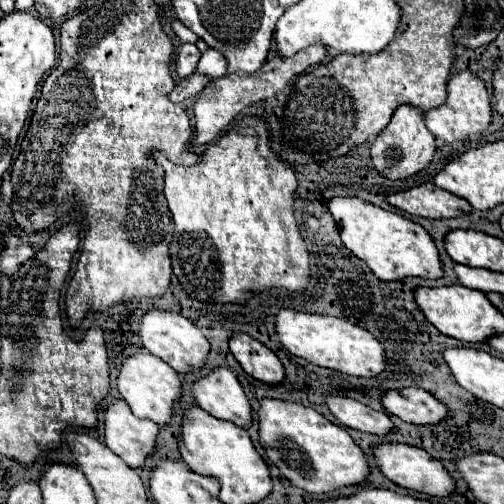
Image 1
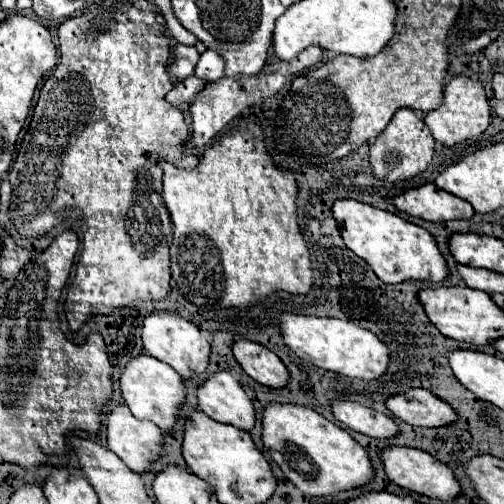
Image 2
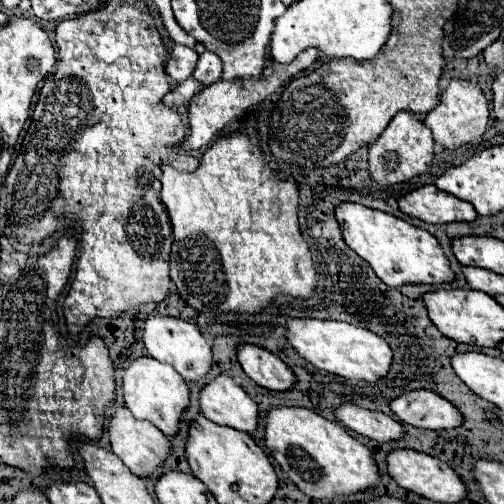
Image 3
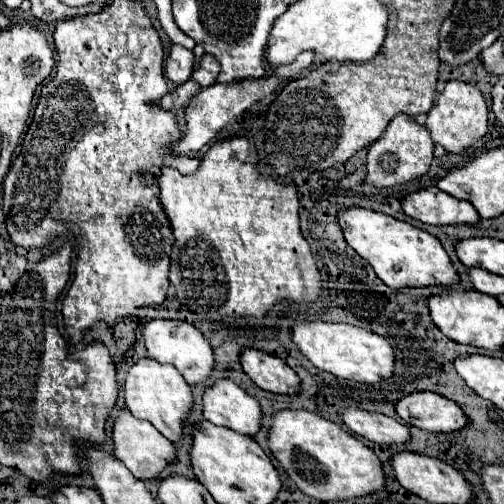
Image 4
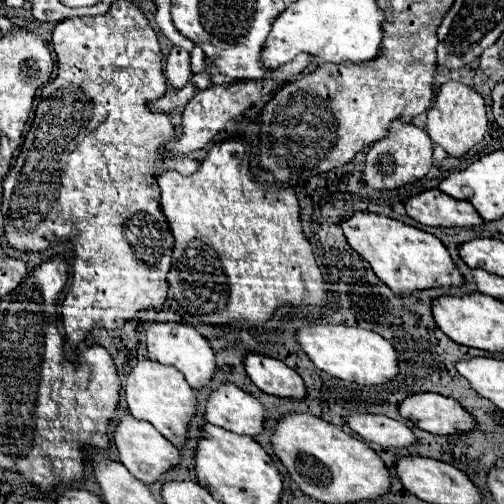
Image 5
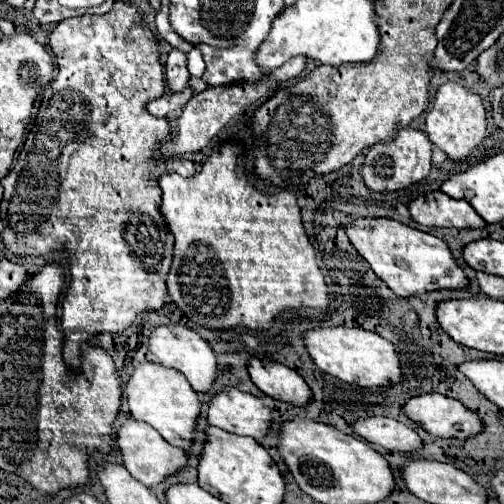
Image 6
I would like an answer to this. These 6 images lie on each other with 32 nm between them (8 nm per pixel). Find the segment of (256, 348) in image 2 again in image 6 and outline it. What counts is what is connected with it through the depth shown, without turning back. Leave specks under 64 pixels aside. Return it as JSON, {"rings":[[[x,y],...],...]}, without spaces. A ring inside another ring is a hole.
{"rings":[[[252,356],[248,360],[248,374],[252,382],[268,396],[290,402],[290,404],[306,404],[310,400],[310,388],[306,382],[288,366]]]}

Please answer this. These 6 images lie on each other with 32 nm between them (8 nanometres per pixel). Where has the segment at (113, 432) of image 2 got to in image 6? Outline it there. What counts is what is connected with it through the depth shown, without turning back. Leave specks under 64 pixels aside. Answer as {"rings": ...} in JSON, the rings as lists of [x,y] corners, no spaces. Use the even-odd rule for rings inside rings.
{"rings":[[[132,416],[122,422],[122,426],[116,432],[116,446],[122,454],[122,464],[128,468],[128,472],[140,480],[146,486],[156,486],[160,484],[166,476],[178,472],[186,464],[186,454],[184,450],[172,446],[166,442],[150,424],[138,422]]]}

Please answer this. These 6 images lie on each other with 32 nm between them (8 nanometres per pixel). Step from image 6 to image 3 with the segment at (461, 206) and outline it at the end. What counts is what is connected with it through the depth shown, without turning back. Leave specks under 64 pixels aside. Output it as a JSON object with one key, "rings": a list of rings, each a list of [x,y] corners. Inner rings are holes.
{"rings":[[[434,184],[416,188],[406,196],[398,198],[398,208],[404,214],[430,224],[444,224],[456,220],[470,222],[472,218],[476,218],[476,210],[470,202],[464,202],[448,192],[442,192]]]}

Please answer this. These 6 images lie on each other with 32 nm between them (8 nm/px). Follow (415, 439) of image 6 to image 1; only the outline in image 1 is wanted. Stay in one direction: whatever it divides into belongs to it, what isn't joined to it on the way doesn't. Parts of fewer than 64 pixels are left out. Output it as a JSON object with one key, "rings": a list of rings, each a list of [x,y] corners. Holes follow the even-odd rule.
{"rings":[[[328,394],[328,396],[324,396],[324,402],[326,402],[328,410],[336,416],[336,420],[348,428],[378,434],[378,436],[384,436],[394,428],[388,414],[376,412],[370,406],[366,406],[354,398]]]}

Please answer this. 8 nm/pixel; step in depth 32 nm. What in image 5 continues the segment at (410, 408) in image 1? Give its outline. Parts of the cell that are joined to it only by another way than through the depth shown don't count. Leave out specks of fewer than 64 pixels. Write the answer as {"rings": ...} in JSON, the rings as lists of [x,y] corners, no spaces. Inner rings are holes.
{"rings":[[[412,394],[400,408],[400,416],[432,434],[456,434],[474,428],[472,416],[452,398],[442,394]]]}

